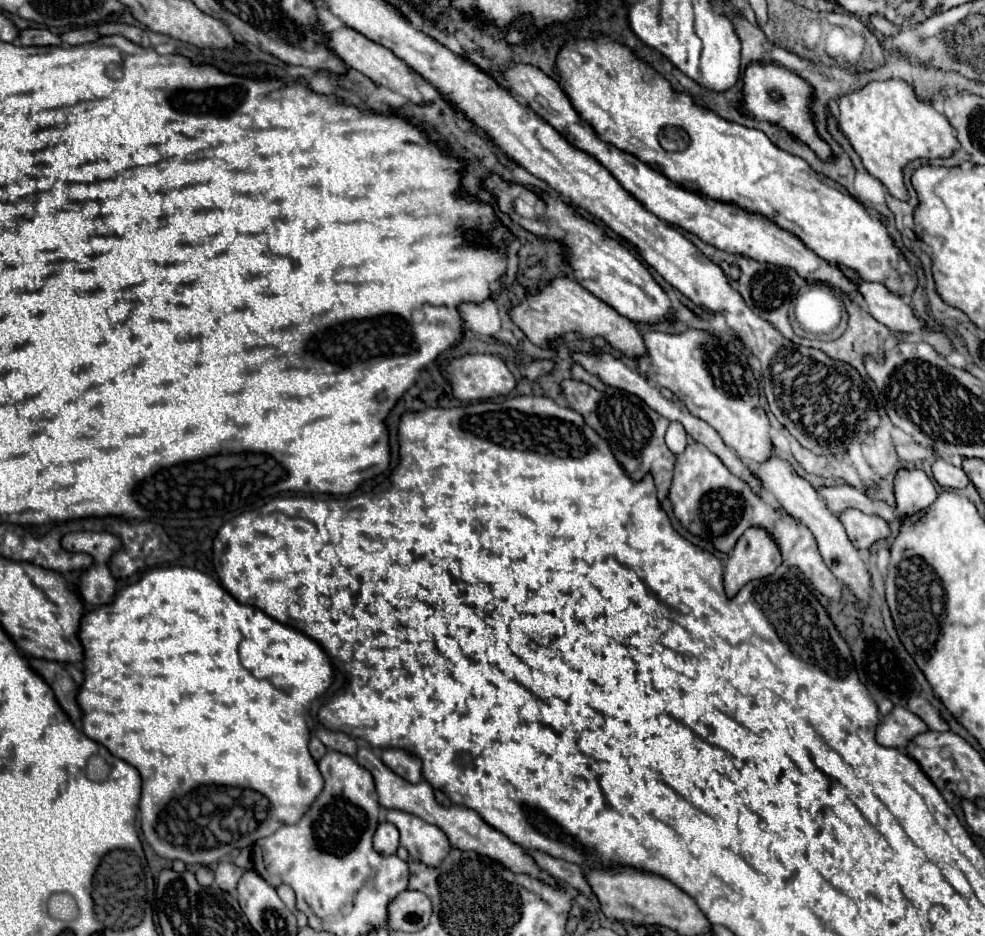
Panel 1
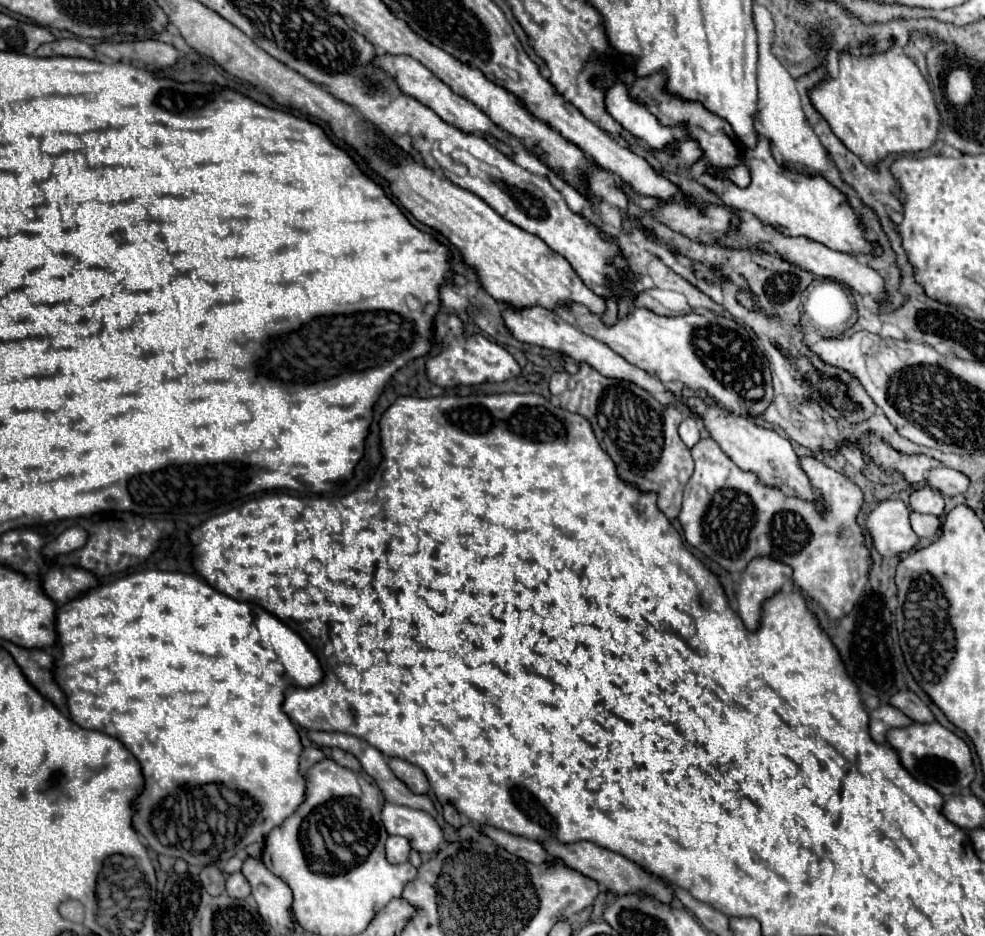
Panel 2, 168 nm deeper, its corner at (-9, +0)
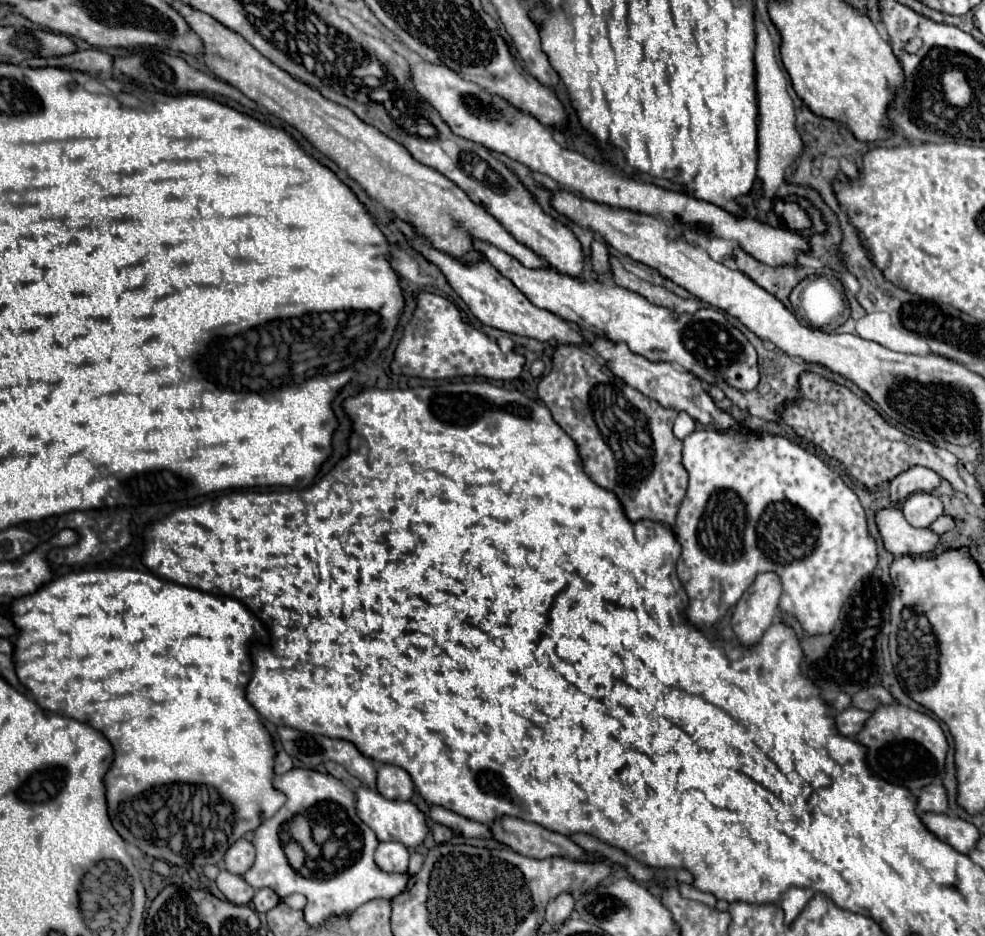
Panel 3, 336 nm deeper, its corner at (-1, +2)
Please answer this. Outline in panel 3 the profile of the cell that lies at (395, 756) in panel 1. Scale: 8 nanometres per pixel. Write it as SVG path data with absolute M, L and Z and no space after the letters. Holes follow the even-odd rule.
M378 764L378 792L390 800L410 800L414 794L414 782L404 768Z

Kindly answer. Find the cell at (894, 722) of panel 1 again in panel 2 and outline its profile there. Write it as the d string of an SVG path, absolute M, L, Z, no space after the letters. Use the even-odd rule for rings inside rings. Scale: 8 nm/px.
M882 704L876 710L870 710L868 716L870 716L870 736L878 744L886 744L886 732L890 728L902 728L906 724L912 724L908 716L904 716L890 704Z

